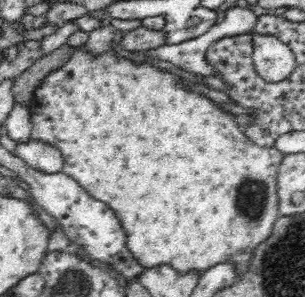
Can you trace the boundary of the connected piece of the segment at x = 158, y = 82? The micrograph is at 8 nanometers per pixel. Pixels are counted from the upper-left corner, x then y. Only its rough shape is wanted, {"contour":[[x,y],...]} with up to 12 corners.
{"contour":[[80,45],[31,136],[136,259],[241,273],[284,151],[182,74]]}

